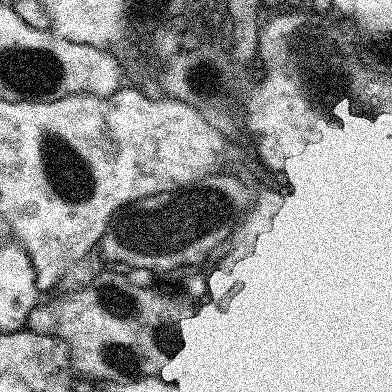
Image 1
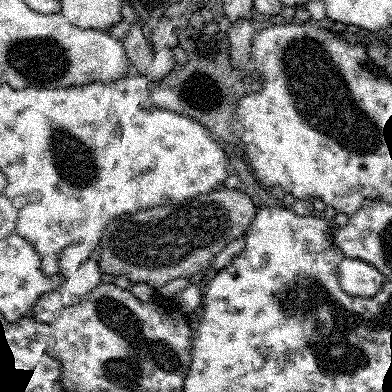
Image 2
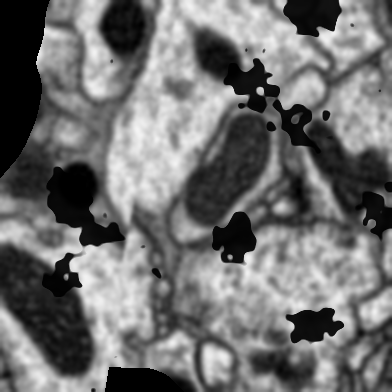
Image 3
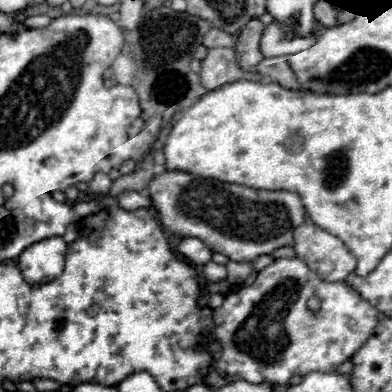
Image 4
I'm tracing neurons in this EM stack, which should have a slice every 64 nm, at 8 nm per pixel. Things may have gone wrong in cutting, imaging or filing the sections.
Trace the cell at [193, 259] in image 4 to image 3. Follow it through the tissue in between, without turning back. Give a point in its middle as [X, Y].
[260, 211]

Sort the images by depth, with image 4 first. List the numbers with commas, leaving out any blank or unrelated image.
4, 3, 2, 1

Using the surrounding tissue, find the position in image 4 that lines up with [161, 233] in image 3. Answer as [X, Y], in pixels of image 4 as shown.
[153, 165]

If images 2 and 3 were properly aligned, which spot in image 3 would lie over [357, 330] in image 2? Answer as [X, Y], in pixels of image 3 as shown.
[264, 377]

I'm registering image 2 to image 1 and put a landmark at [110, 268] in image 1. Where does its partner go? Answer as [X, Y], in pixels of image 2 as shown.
[105, 281]

